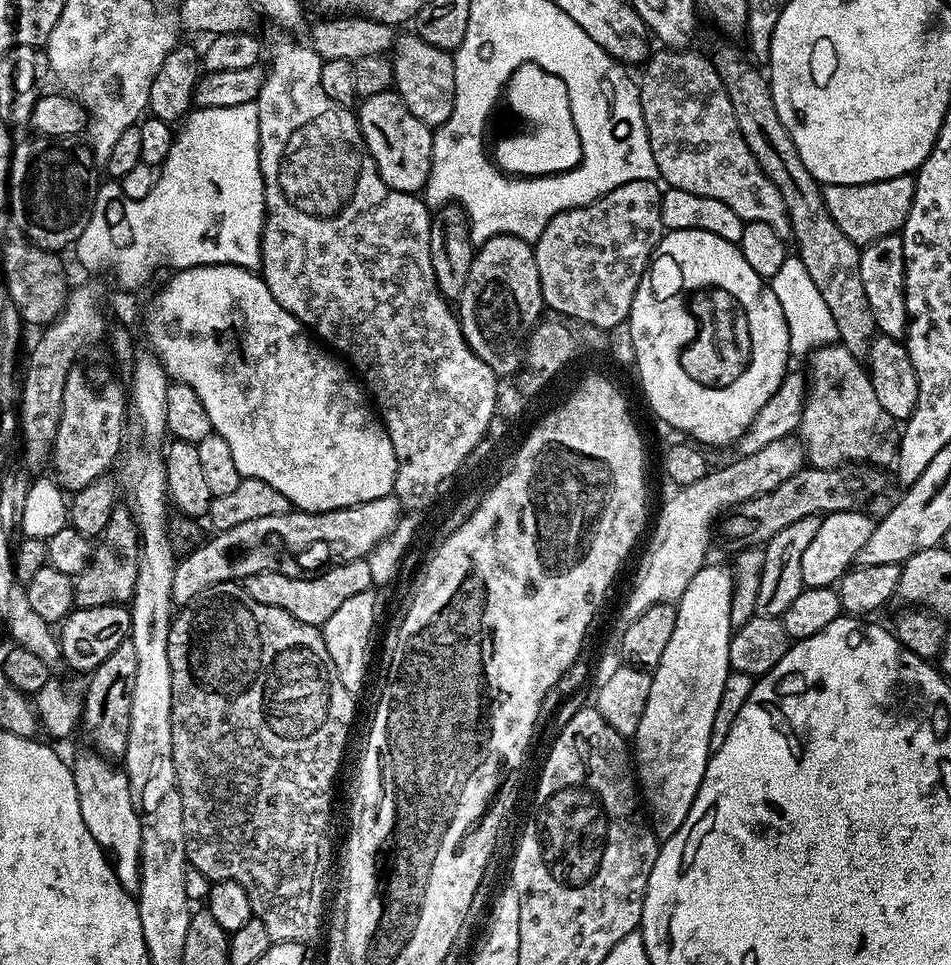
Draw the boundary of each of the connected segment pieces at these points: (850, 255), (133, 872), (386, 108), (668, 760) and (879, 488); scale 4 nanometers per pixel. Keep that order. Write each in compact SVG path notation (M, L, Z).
M732 44L722 45L716 53L711 53L710 59L726 86L726 94L730 94L730 106L734 106L734 118L738 118L738 130L742 138L746 138L746 146L750 146L758 166L782 196L788 225L792 227L791 239L796 240L795 255L821 291L822 299L837 326L839 343L857 358L867 357L877 331L870 302L866 302L866 289L862 286L860 248L850 242L850 238L838 230L838 222L830 218L821 185L810 174L810 170L806 170L782 118L778 118L769 77Z
M95 754L80 756L72 768L78 804L82 806L82 822L108 858L118 882L130 893L140 891L140 851L142 826L130 794L128 775L119 767L108 768L109 761Z
M394 90L363 97L355 109L360 133L370 158L374 158L378 174L386 186L399 192L419 193L428 181L432 165L433 129L427 128L402 102Z
M711 564L700 568L698 574L694 574L690 586L686 586L680 595L674 634L670 634L670 642L666 642L666 650L662 650L662 658L652 672L650 698L646 698L646 710L642 714L642 722L638 722L634 737L634 772L650 817L650 827L660 842L669 840L678 826L686 822L686 814L690 814L690 806L702 786L710 755L710 726L714 726L718 698L722 698L722 686L726 686L730 671L728 659L734 631L730 622L730 598L734 576L722 565Z
M839 464L836 468L805 466L773 492L763 493L737 505L727 517L729 520L723 521L724 536L728 540L741 540L744 546L760 546L778 534L778 530L786 530L786 526L807 516L823 518L829 512L863 509L875 495L885 491L884 476L880 472L883 471L879 467L870 464Z

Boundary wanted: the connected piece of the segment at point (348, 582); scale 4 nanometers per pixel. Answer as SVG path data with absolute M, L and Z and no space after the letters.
M358 559L360 560L336 564L333 568L326 569L321 576L308 576L305 580L300 576L287 576L284 570L258 572L249 575L243 581L243 584L245 583L243 591L250 598L254 598L254 602L286 610L286 614L298 618L298 622L323 626L330 618L330 614L334 614L334 610L338 610L338 606L346 602L346 598L354 598L354 594L367 592L373 587L367 559Z

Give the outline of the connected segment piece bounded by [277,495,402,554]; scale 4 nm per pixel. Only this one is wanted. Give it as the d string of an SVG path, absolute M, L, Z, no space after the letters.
M395 495L383 496L381 499L372 499L368 503L356 504L355 507L339 508L334 511L303 512L293 509L278 515L284 524L296 524L300 532L312 532L312 540L304 540L300 547L304 550L315 546L328 544L330 546L348 546L359 549L366 554L391 534L402 519L400 513L401 499Z

